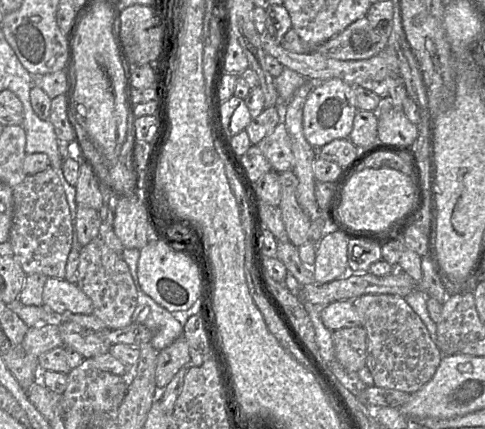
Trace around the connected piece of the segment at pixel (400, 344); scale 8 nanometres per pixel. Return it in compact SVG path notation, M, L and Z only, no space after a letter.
M363 294L354 298L353 304L363 316L367 332L366 367L374 386L414 393L428 383L443 355L407 301L394 294Z

